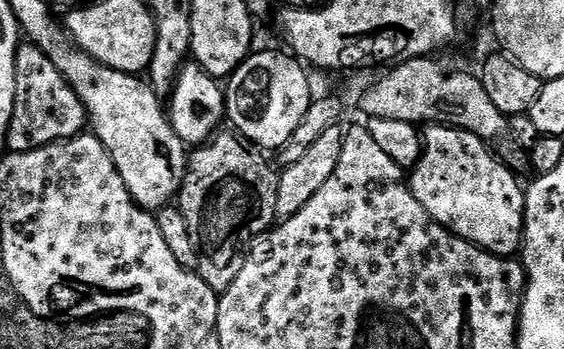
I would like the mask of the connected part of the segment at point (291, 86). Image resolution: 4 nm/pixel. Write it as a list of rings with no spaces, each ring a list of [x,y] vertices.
[[[264,50],[261,54],[253,52],[226,82],[227,121],[229,123],[232,121],[237,126],[233,127],[243,137],[247,138],[253,146],[258,146],[265,152],[279,151],[280,147],[287,144],[290,136],[294,136],[298,124],[302,124],[302,116],[306,116],[310,104],[314,101],[312,86],[308,83],[307,72],[309,71],[295,57],[284,54],[279,54],[276,50]]]

